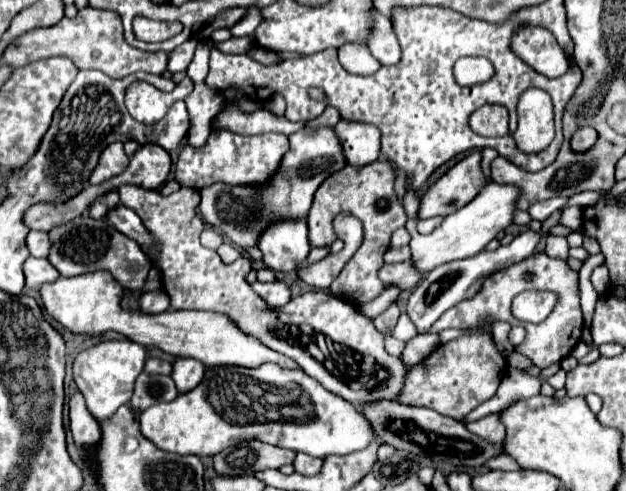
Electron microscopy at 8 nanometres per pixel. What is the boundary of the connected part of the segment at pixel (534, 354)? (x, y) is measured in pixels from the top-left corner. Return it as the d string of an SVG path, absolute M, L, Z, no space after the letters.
M545 252L533 254L505 270L499 270L497 274L491 274L485 278L481 290L473 296L467 298L465 302L459 302L457 306L449 308L429 332L439 334L441 330L447 328L477 328L485 320L505 320L511 326L521 326L517 318L511 314L511 300L523 292L523 290L549 290L557 292L557 308L545 318L543 324L523 324L527 330L527 336L521 346L517 346L517 352L523 356L531 358L535 366L547 368L553 362L563 360L565 356L571 354L575 344L581 340L581 330L583 330L583 314L581 314L581 304L579 304L579 274L569 268L569 264L561 258L551 258Z

